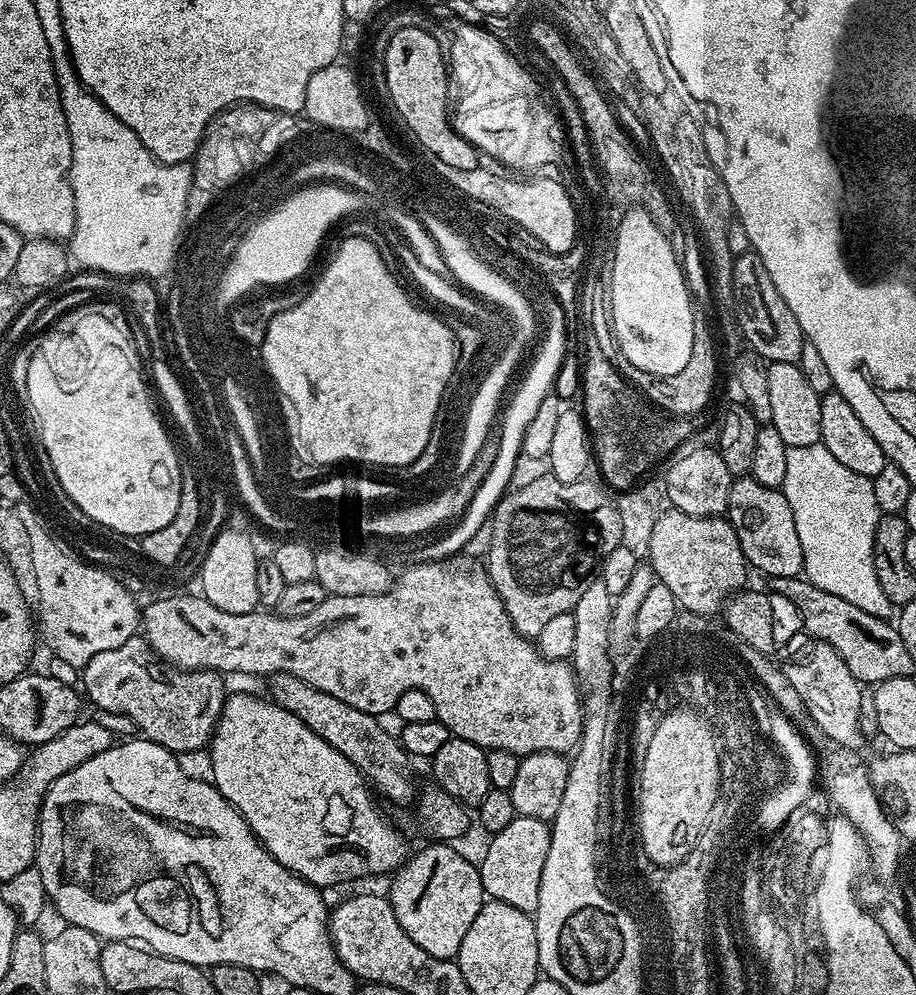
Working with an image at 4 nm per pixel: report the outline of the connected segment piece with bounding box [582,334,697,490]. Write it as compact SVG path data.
M591 334L585 335L584 352L582 351L582 400L584 406L582 413L587 424L587 435L590 437L591 451L594 453L595 467L600 467L604 475L603 483L609 489L617 490L634 489L647 477L647 472L652 472L661 467L672 455L678 446L689 443L696 432L697 421L691 416L669 416L667 412L660 411L656 405L644 399L624 376L607 360L607 355L602 354L602 346L598 346L598 338Z

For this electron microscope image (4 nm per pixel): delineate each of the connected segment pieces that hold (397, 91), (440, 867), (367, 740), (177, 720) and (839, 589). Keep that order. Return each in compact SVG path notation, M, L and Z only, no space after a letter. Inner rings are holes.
M405 27L396 30L390 38L386 52L384 54L385 84L388 87L387 99L392 100L398 115L404 119L404 124L416 135L416 140L420 143L419 147L430 151L436 158L440 158L444 166L473 168L481 166L482 156L477 152L476 147L466 138L462 138L452 129L450 119L450 69L446 63L446 52L440 44L427 32L427 27L411 28Z
M448 842L429 845L421 852L413 851L396 869L391 877L392 889L387 889L386 895L392 903L394 918L398 918L398 926L402 926L426 954L450 960L458 954L462 938L466 938L470 922L478 918L478 910L482 910L486 897L479 867L456 849L459 847Z
M274 672L270 674L266 683L273 703L290 710L296 717L306 722L306 726L310 727L314 734L329 742L359 769L361 775L370 781L378 792L380 790L396 804L411 805L415 801L418 787L416 788L412 780L411 757L401 746L399 739L393 733L391 735L377 717L362 710L355 710L354 706L349 706L334 695L326 694L325 691L302 682L289 672Z
M137 634L123 642L117 649L105 650L90 658L88 664L82 669L82 692L87 699L89 696L102 711L129 716L144 731L141 733L158 746L183 754L183 752L196 752L199 748L209 747L220 712L224 709L226 699L224 680L225 677L221 673L211 672L209 668L185 670L165 664L153 652L143 635Z
M818 443L789 448L782 491L786 502L790 502L790 510L794 510L807 580L818 590L826 590L826 594L835 594L858 606L858 610L866 610L866 614L888 620L894 606L882 594L874 570L874 530L882 513L878 502L874 502L871 479L842 466L824 444Z

